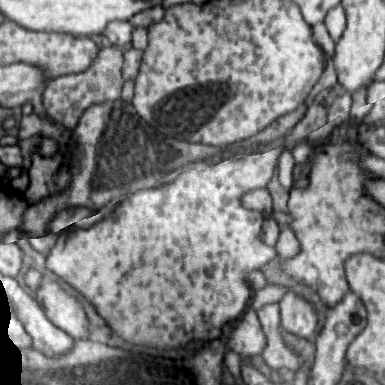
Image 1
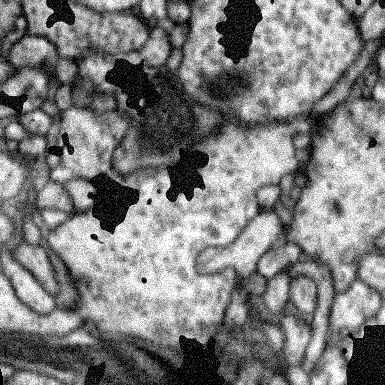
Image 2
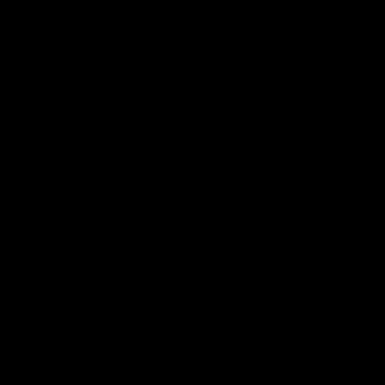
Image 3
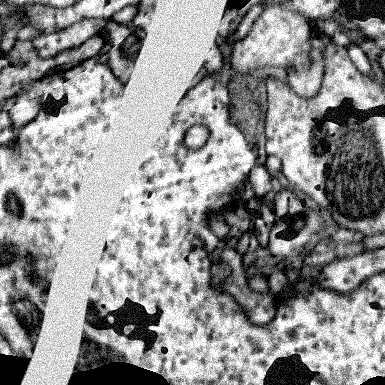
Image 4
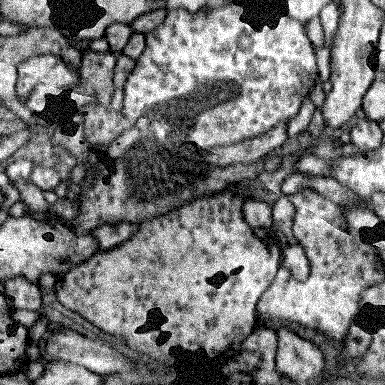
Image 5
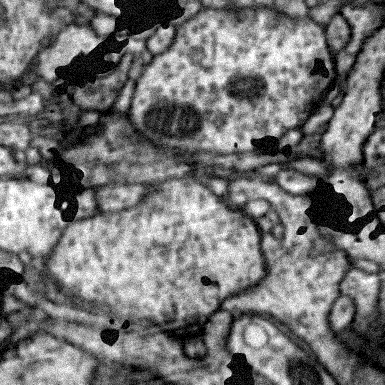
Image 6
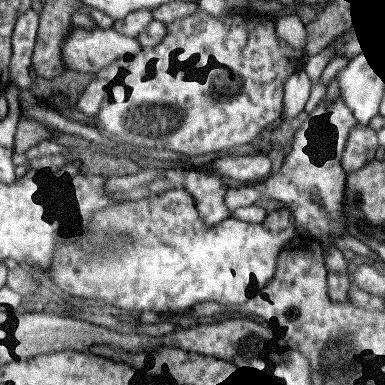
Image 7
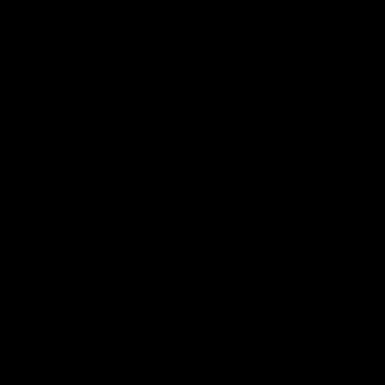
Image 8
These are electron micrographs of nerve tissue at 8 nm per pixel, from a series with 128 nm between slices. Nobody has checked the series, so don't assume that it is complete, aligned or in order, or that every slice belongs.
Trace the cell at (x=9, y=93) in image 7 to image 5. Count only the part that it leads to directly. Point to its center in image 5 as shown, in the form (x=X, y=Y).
(x=20, y=169)

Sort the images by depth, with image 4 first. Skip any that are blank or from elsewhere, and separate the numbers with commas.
4, 2, 1, 5, 6, 7

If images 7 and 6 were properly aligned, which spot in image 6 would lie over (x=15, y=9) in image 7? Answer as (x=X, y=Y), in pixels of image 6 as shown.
(x=38, y=12)

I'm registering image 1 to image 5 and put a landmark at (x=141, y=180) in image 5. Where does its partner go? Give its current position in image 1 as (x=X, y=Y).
(x=118, y=161)

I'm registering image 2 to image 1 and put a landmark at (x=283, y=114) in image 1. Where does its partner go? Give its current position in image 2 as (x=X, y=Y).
(x=322, y=97)

